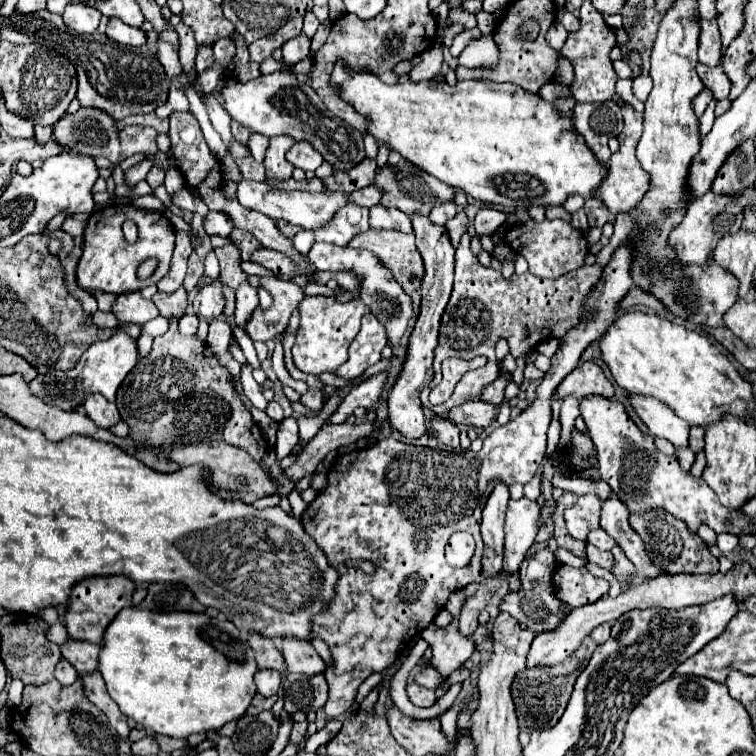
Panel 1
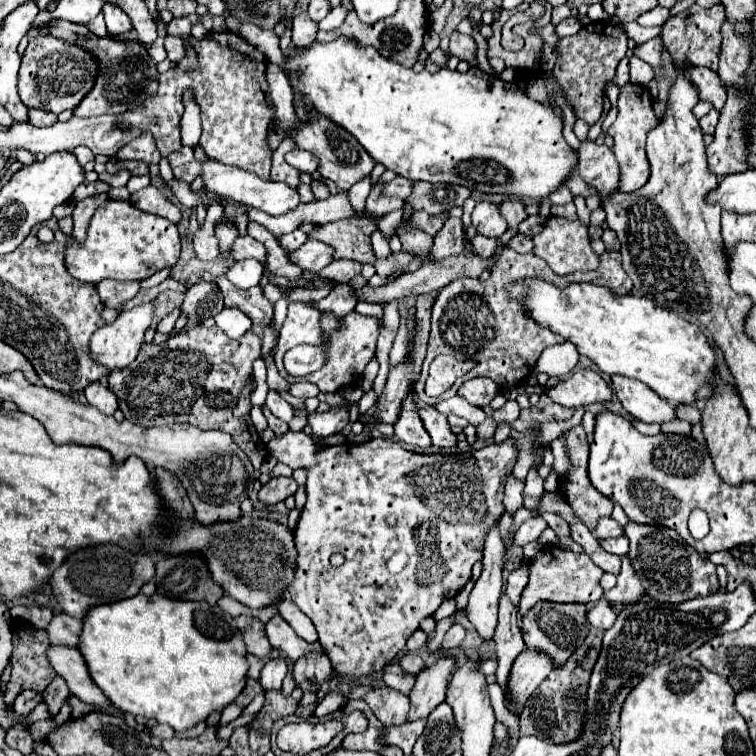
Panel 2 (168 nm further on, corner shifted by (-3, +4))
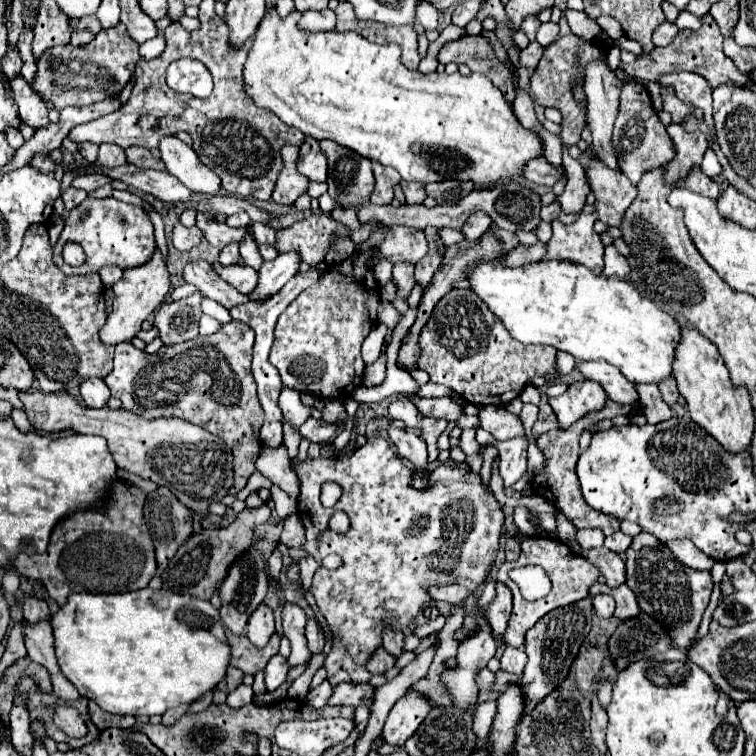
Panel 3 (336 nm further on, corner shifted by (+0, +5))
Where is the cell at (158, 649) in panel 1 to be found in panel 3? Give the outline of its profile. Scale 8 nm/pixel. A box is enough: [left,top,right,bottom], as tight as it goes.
[51,590,229,716]

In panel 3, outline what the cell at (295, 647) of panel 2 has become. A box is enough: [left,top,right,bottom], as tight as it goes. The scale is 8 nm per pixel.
[247,604,275,646]

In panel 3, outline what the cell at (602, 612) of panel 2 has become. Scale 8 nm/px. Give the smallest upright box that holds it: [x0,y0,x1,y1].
[593,594,615,618]

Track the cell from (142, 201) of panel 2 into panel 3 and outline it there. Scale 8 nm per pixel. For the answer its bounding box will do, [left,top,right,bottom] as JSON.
[173,222,203,250]

